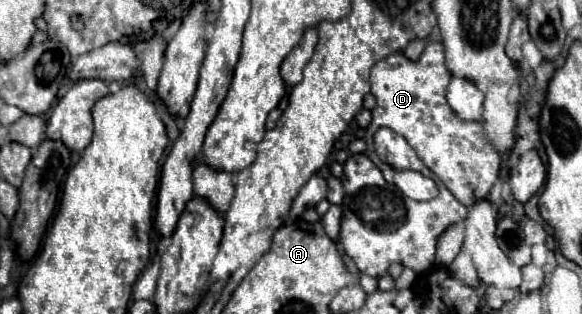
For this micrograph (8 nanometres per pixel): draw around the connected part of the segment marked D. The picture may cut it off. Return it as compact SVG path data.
M428 41L418 61L410 61L402 53L378 61L370 73L376 107L372 109L372 125L368 133L374 133L378 127L390 127L406 137L424 165L452 191L460 203L468 207L476 199L486 197L490 187L496 183L500 155L486 143L486 135L478 121L466 123L452 113L446 103L446 87L450 79L452 73L444 65L442 43Z

